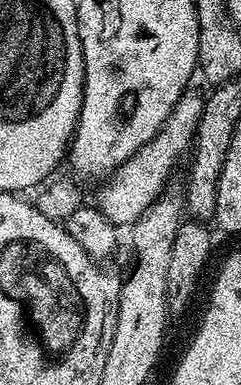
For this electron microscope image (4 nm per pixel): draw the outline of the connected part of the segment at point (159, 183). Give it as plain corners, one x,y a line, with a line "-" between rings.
194,91
183,93
181,99
177,99
169,119
165,119
161,131
157,131
157,135
149,139
145,147
138,149
124,165
117,167
114,173
102,182
103,190
99,193
97,208
114,226
134,226
135,222
141,219
141,215
163,196
170,186
167,184
170,183
175,168
182,163
183,156
185,161
188,154
192,152
193,134
201,119
203,102
204,98
198,97

